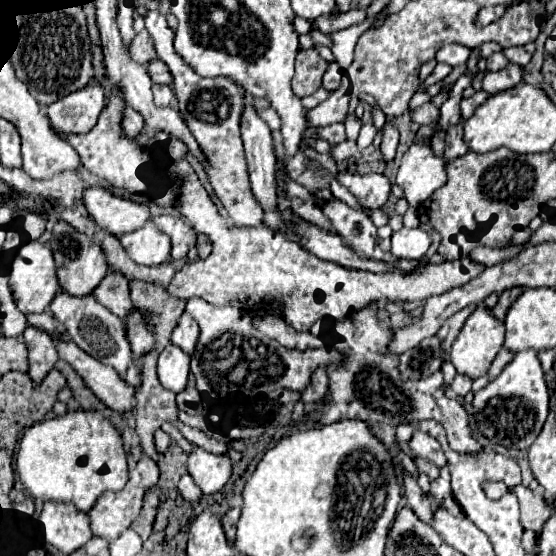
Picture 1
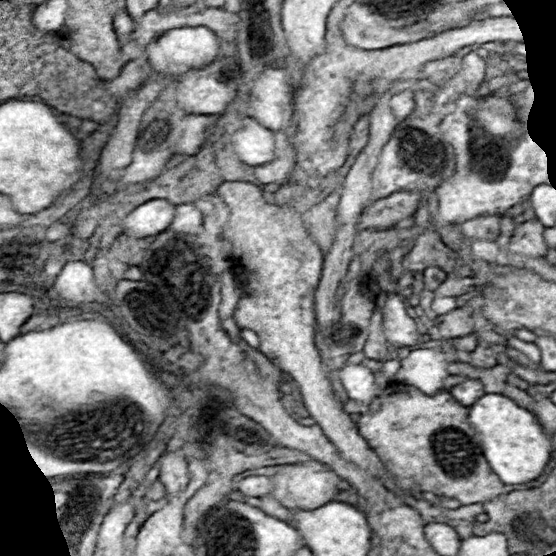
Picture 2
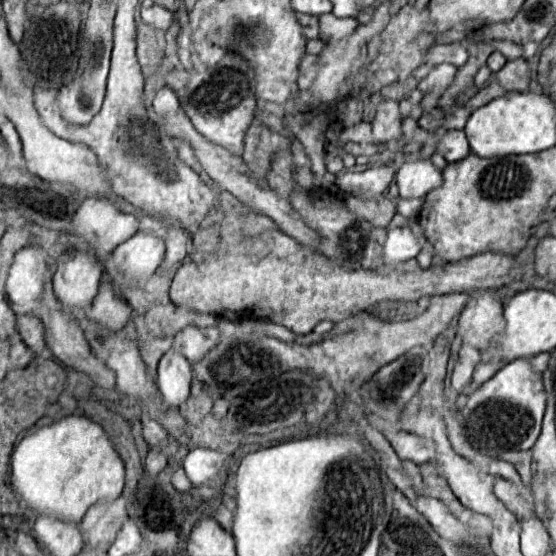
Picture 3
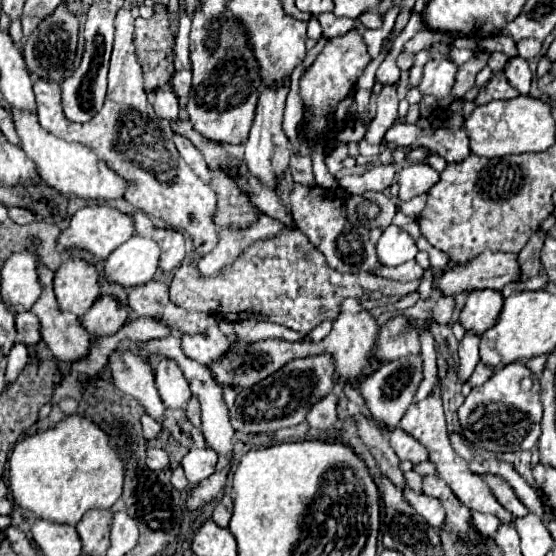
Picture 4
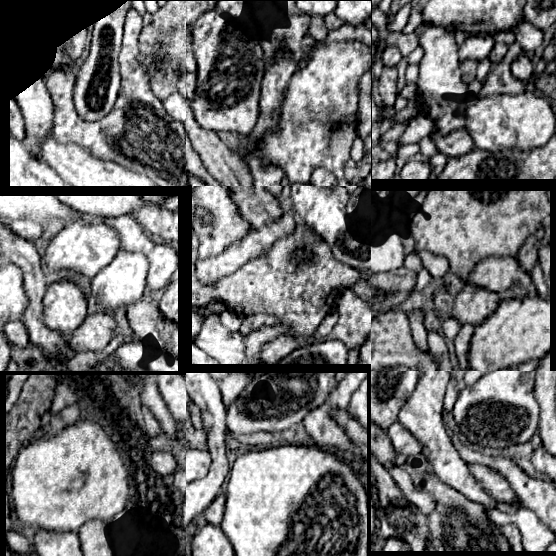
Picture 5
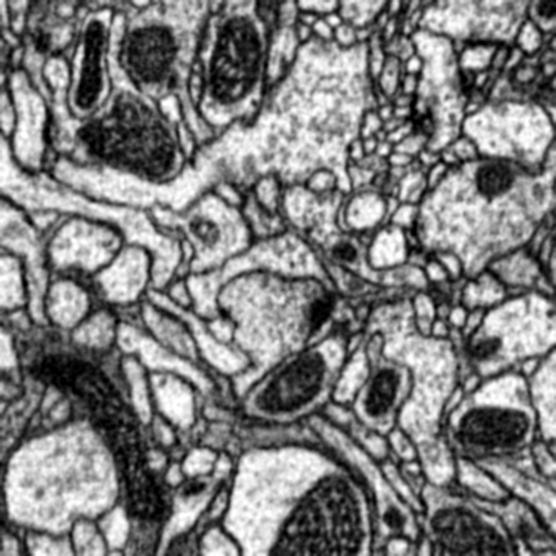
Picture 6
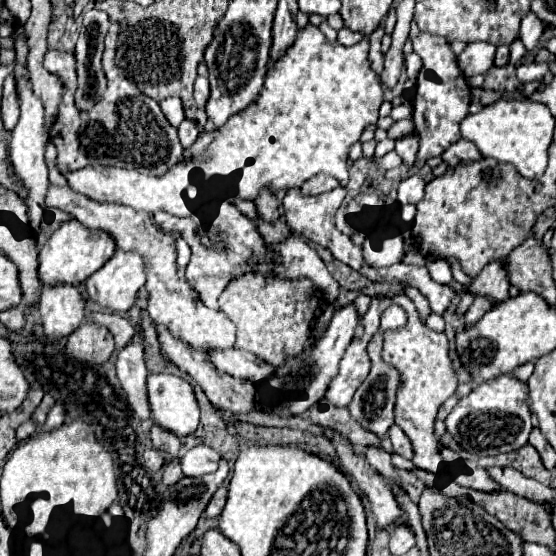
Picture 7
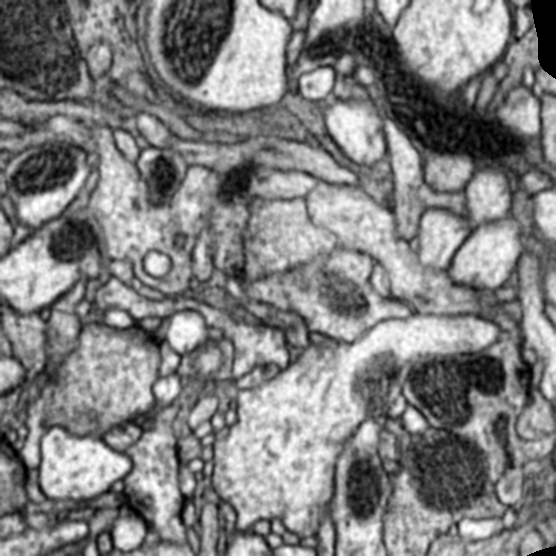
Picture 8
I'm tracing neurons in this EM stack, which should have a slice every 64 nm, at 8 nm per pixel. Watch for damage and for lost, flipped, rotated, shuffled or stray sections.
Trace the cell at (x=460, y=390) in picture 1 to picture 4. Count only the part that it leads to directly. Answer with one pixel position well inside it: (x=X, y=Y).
(x=469, y=347)

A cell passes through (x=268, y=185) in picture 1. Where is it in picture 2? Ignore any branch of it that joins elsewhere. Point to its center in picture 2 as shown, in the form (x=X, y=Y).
(x=383, y=213)

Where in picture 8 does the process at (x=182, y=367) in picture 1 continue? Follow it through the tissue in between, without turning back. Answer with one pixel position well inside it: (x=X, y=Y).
(x=355, y=125)

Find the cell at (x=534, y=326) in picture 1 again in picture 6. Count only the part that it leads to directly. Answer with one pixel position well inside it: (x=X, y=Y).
(x=529, y=326)

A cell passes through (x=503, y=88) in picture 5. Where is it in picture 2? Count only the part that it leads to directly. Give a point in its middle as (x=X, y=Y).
(x=523, y=400)

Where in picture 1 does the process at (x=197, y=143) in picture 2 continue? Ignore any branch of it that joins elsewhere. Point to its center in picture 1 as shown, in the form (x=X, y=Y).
(x=115, y=293)

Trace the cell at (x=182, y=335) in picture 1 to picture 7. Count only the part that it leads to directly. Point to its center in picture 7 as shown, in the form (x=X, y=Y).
(x=240, y=365)

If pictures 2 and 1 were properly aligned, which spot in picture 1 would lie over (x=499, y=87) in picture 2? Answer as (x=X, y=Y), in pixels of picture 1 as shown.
(x=185, y=1)

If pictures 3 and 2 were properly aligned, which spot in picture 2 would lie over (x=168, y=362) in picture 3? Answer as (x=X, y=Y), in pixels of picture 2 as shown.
(x=159, y=208)

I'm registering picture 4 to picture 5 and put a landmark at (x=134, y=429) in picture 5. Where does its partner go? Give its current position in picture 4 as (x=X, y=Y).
(x=128, y=425)

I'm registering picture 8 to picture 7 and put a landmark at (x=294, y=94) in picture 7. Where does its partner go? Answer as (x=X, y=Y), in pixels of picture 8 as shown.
(x=300, y=461)

